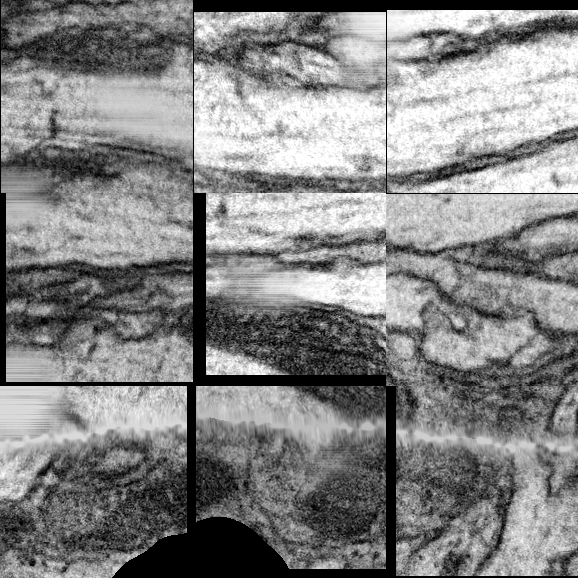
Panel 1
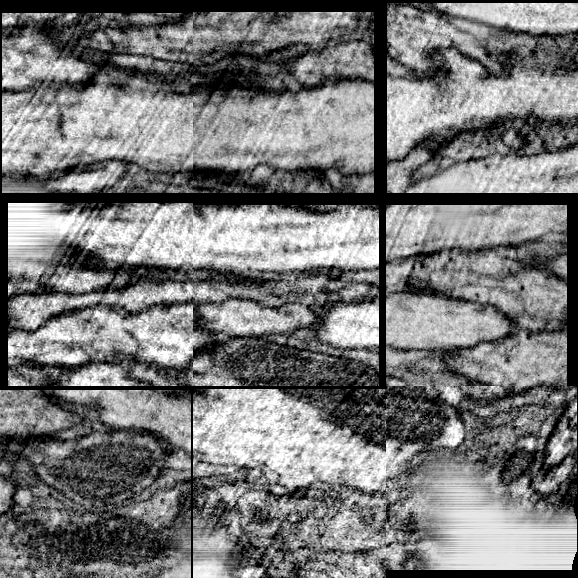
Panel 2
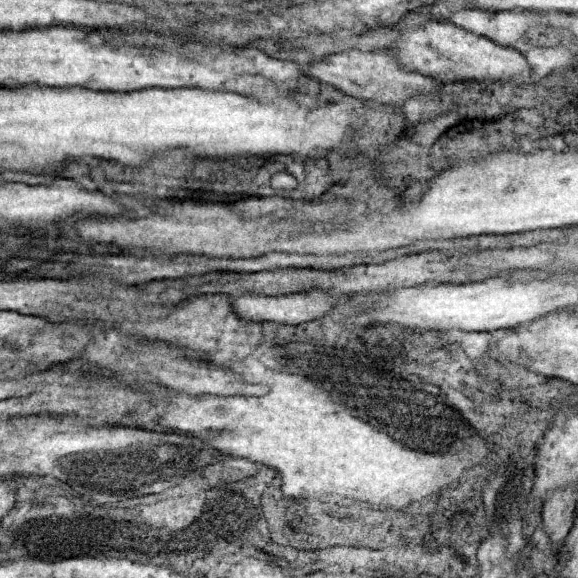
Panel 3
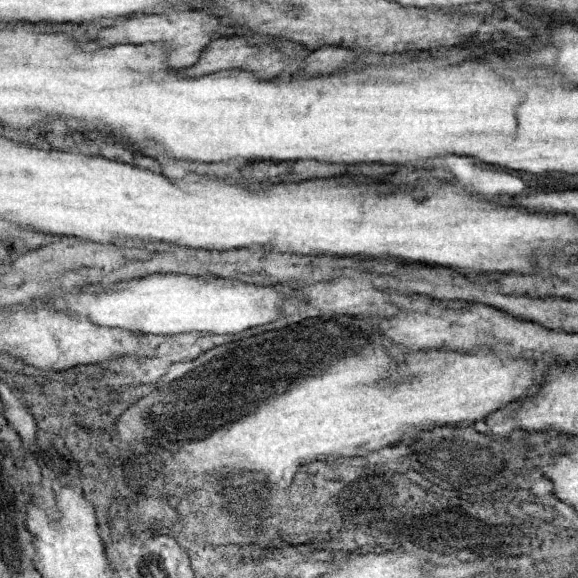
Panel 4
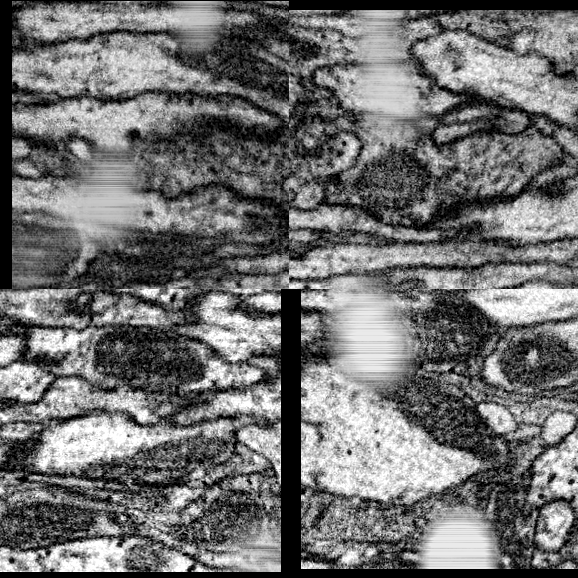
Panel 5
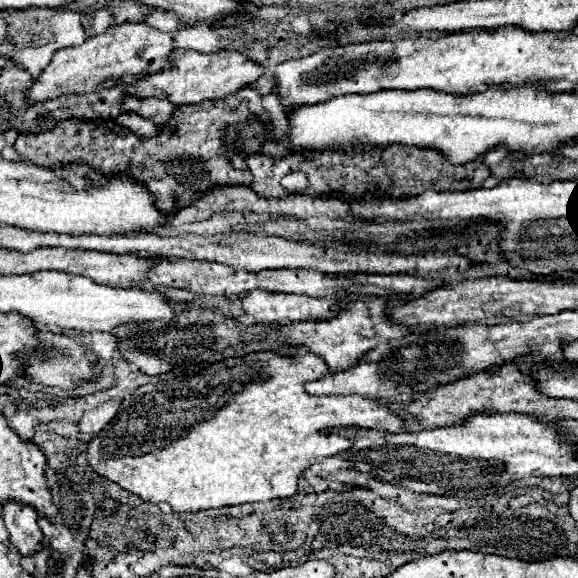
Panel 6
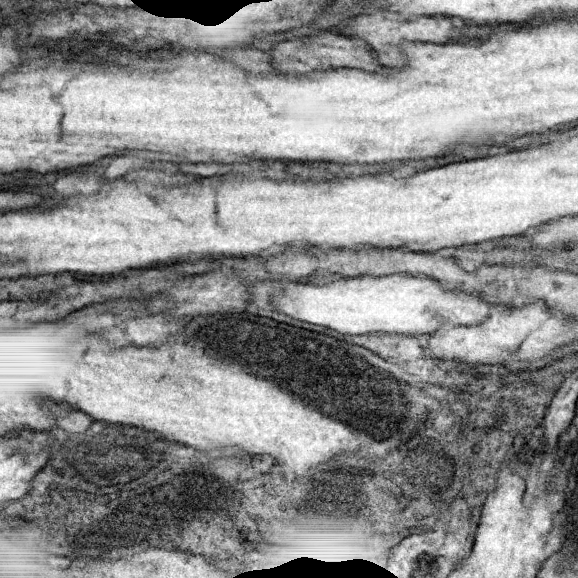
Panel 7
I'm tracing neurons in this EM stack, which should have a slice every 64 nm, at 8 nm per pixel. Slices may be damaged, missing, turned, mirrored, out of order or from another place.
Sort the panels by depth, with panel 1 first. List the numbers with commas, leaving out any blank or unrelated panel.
1, 7, 4, 2, 3, 6, 5

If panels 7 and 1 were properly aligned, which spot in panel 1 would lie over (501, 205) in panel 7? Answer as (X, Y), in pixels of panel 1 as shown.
(498, 205)

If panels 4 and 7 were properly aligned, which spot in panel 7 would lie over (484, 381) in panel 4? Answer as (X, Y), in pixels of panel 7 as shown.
(93, 381)

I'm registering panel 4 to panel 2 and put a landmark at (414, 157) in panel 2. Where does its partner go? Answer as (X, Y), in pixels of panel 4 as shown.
(163, 153)

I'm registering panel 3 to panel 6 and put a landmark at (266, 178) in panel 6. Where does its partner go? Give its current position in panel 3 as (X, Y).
(311, 178)

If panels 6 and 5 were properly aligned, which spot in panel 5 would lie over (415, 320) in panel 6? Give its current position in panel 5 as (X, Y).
(149, 318)

